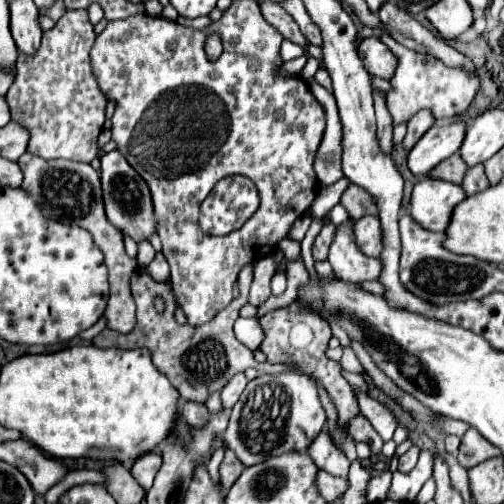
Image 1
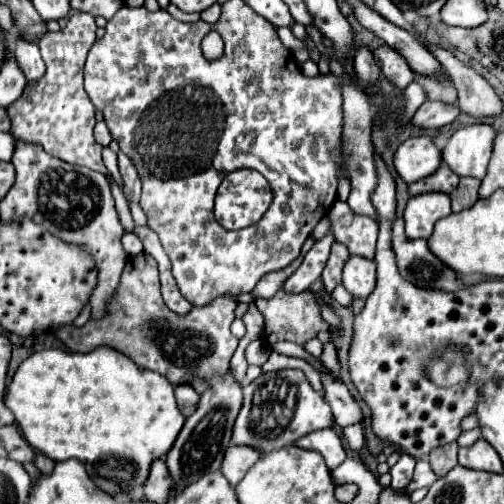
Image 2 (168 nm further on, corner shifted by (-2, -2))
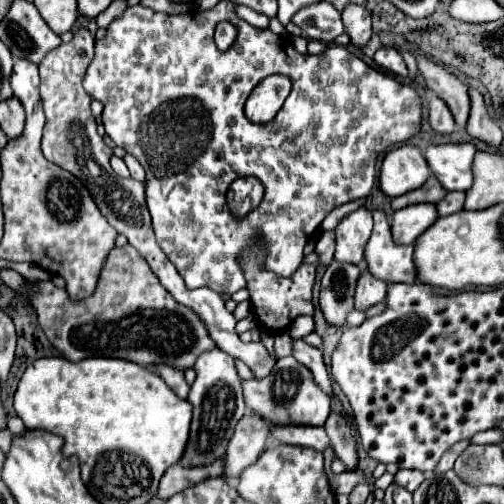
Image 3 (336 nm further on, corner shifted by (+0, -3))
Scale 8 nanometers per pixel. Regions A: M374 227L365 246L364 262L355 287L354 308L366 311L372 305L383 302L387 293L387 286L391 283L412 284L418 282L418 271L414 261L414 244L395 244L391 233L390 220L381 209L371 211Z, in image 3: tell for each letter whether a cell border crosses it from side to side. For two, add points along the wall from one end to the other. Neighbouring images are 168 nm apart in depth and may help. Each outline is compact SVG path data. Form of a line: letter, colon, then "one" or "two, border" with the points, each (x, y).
A: two, border (363, 266), (375, 276), (387, 284)

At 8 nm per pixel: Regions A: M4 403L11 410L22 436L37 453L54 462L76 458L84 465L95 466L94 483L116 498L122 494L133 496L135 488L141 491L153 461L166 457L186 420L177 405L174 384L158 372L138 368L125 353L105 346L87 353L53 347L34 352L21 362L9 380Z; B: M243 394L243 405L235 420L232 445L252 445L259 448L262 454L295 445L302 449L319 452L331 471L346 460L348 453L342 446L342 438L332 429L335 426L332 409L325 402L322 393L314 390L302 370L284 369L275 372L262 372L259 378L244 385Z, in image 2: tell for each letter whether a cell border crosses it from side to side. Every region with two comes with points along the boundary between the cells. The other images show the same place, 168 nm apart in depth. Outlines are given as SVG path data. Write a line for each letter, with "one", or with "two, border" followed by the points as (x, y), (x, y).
A: one
B: two, border (331, 429), (324, 427), (310, 431), (301, 436), (294, 444)

